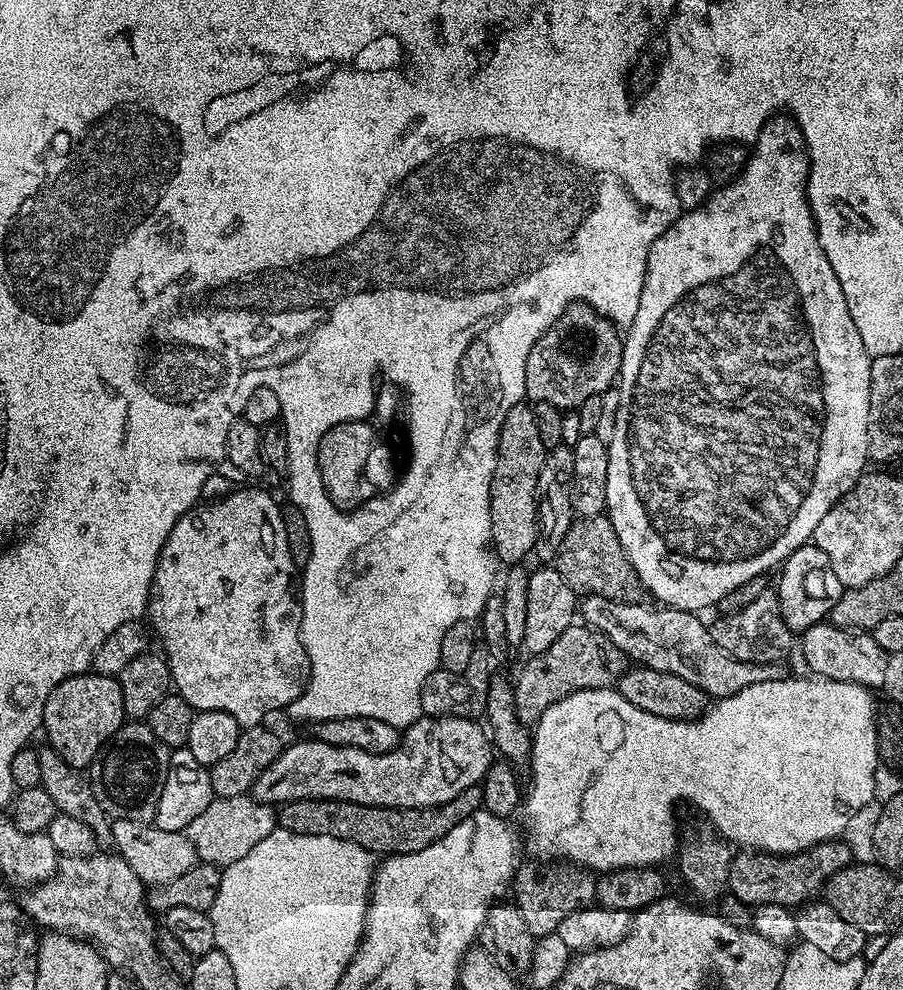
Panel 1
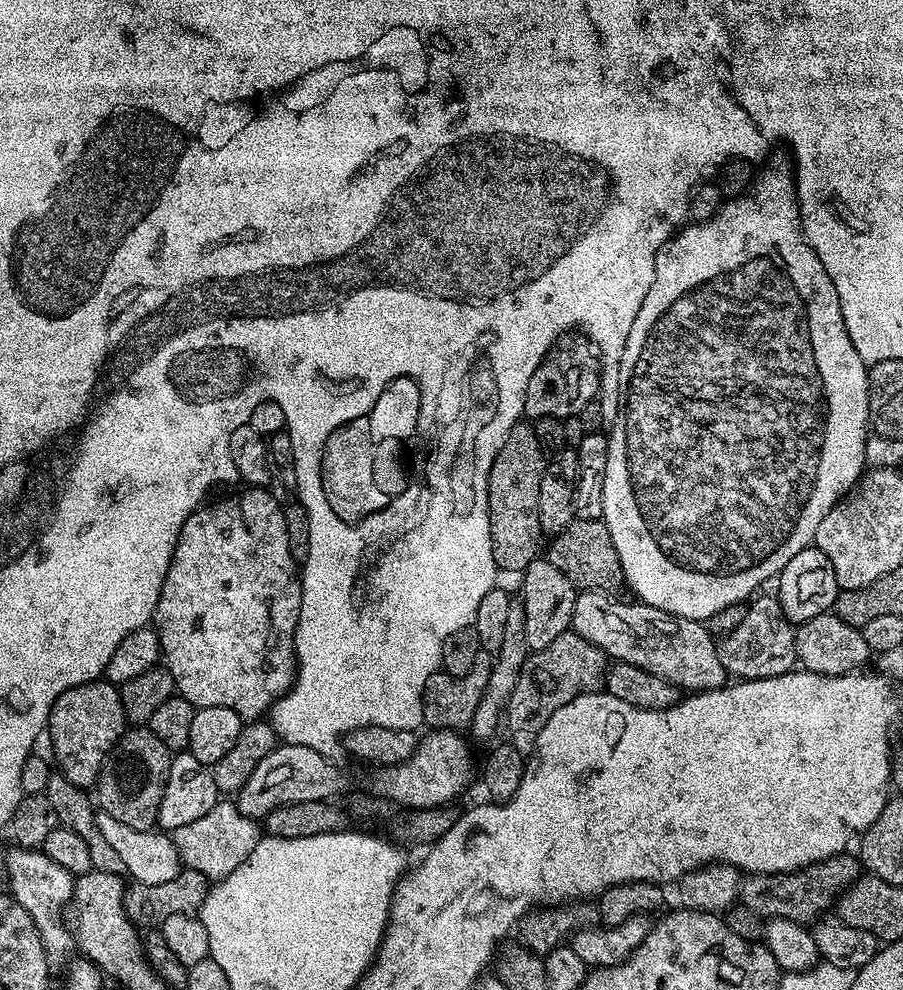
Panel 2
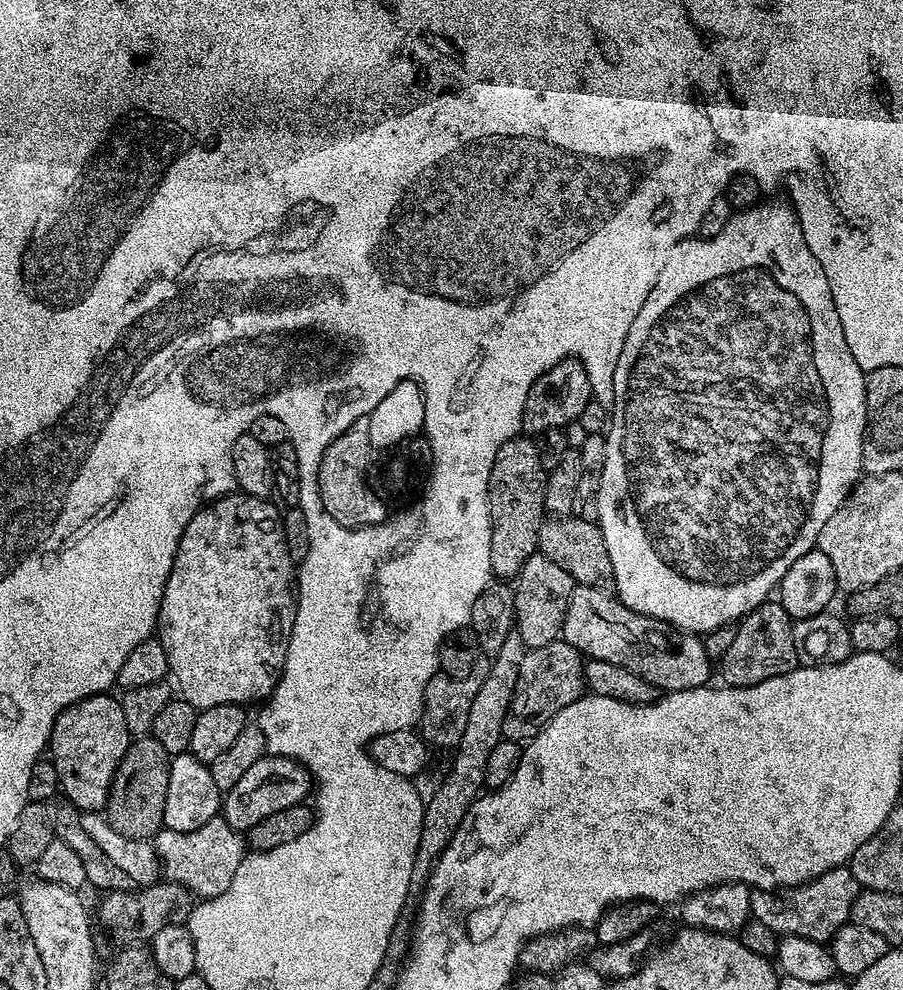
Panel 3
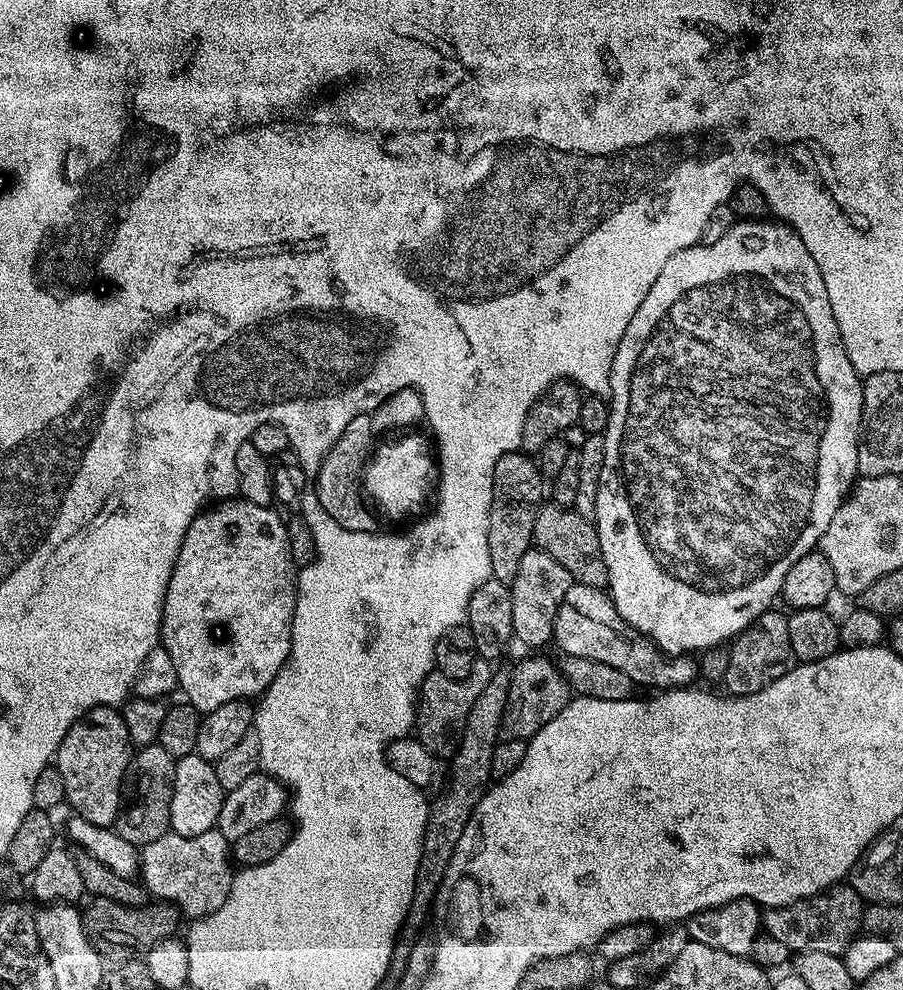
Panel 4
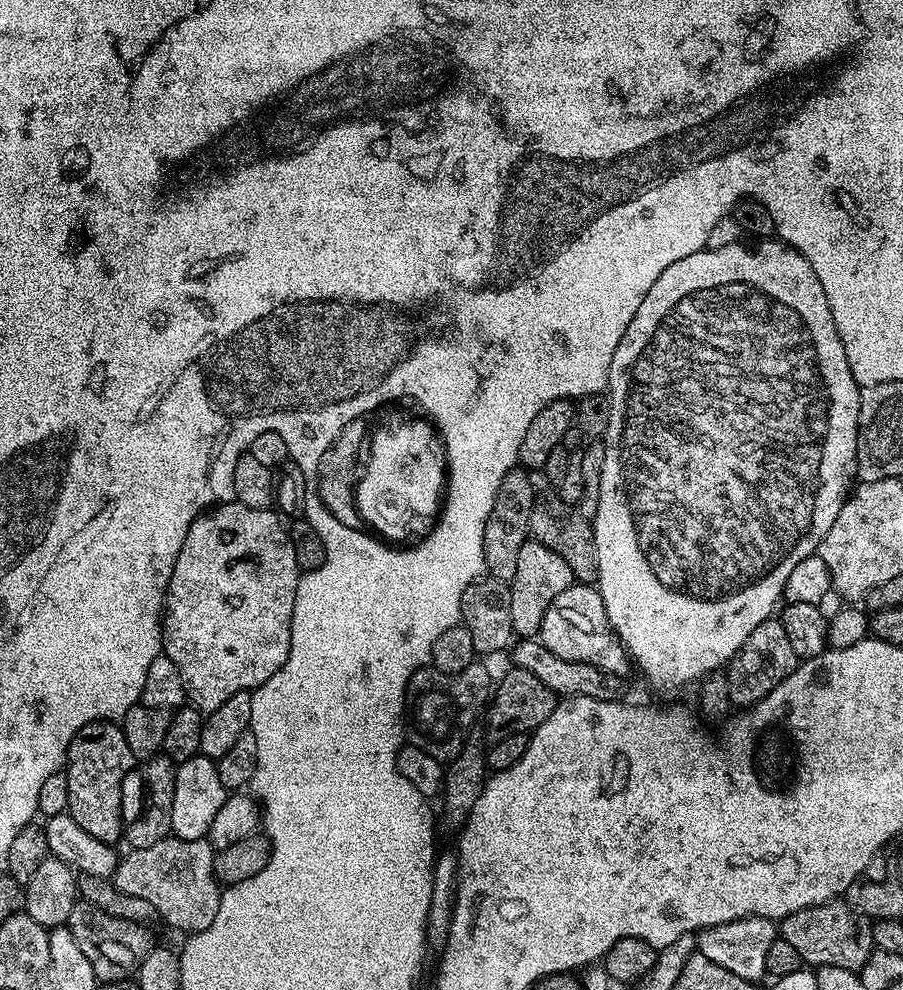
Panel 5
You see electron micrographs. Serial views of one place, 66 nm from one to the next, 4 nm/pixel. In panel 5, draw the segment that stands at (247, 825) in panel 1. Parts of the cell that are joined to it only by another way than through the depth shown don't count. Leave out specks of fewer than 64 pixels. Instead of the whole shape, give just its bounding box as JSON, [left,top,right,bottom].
[114,838,222,934]

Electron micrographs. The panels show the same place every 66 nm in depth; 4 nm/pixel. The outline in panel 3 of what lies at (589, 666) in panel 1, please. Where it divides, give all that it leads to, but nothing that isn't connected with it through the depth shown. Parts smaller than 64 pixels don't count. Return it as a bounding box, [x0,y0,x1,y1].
[502,638,585,742]

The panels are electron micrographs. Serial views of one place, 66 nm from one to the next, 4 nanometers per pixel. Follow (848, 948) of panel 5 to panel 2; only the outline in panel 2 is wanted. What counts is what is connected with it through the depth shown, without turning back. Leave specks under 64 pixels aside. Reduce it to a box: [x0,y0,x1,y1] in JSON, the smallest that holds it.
[739,855,862,925]

